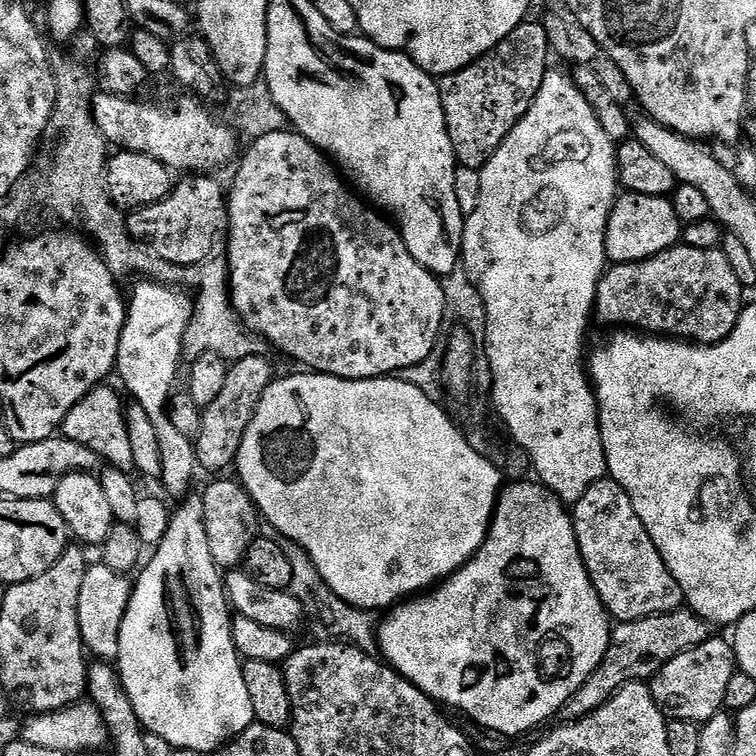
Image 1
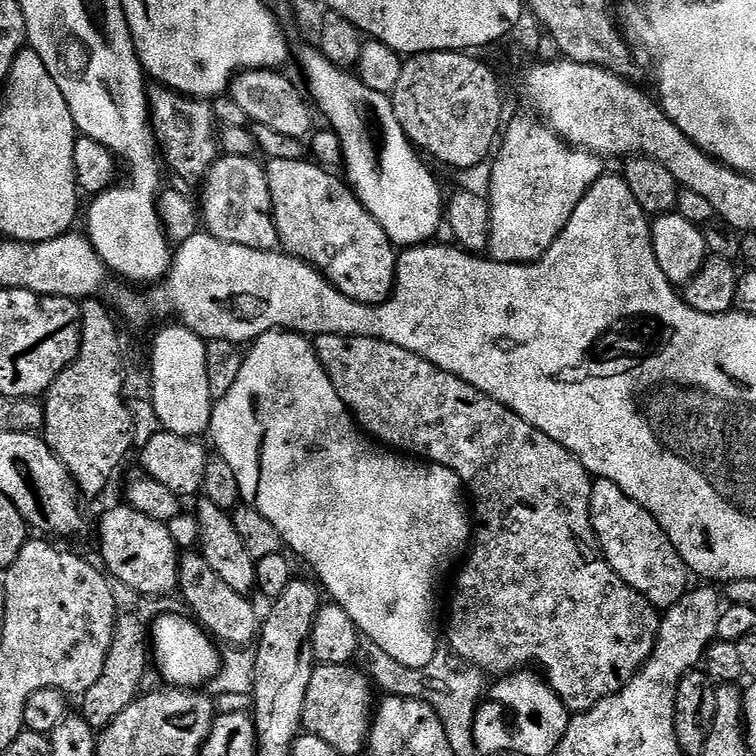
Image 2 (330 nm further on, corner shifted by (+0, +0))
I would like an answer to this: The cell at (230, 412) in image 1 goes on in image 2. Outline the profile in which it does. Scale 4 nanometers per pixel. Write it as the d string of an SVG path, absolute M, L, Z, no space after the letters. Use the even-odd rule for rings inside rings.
M326 334L314 340L316 353L322 366L328 371L330 382L334 382L334 390L338 390L338 398L347 406L357 424L369 437L375 438L381 445L395 450L400 454L411 454L424 462L441 464L458 474L470 497L470 508L474 513L475 528L470 541L468 561L456 580L456 593L452 596L452 609L448 612L448 640L452 643L451 651L460 655L464 662L480 668L485 674L511 674L535 666L546 673L548 685L558 694L558 698L568 708L569 713L579 714L590 710L602 698L613 696L622 686L626 686L637 676L640 668L650 658L660 633L661 613L638 590L634 590L604 561L604 553L596 542L590 518L590 494L592 493L593 477L584 469L582 462L570 450L566 450L554 438L542 434L530 422L526 422L518 414L514 414L499 400L482 394L474 386L470 386L462 378L426 362L418 354L410 354L410 350L402 350L402 346L394 346L390 342L382 342L374 338L361 336L339 336Z

